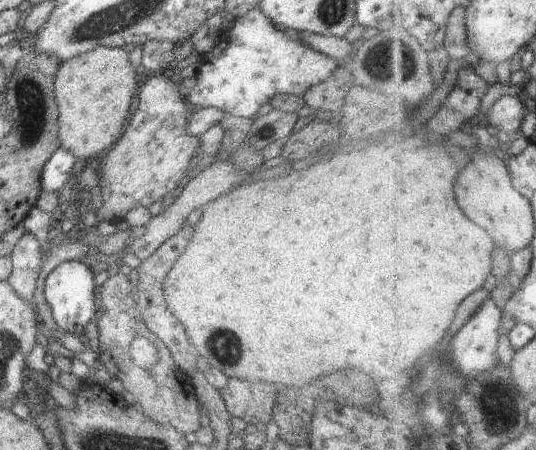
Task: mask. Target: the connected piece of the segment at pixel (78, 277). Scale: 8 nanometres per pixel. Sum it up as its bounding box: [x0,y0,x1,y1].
[43,260,98,339]

